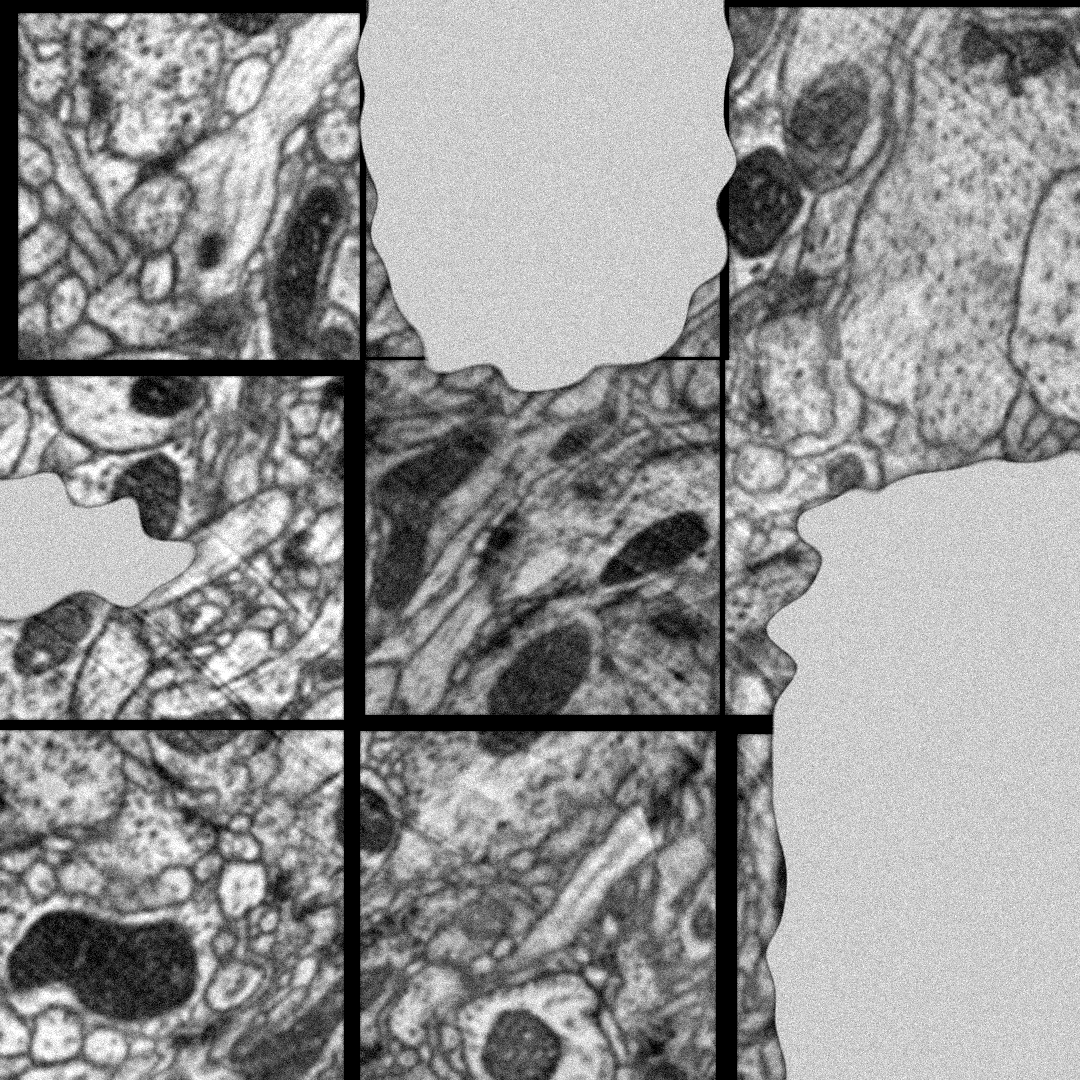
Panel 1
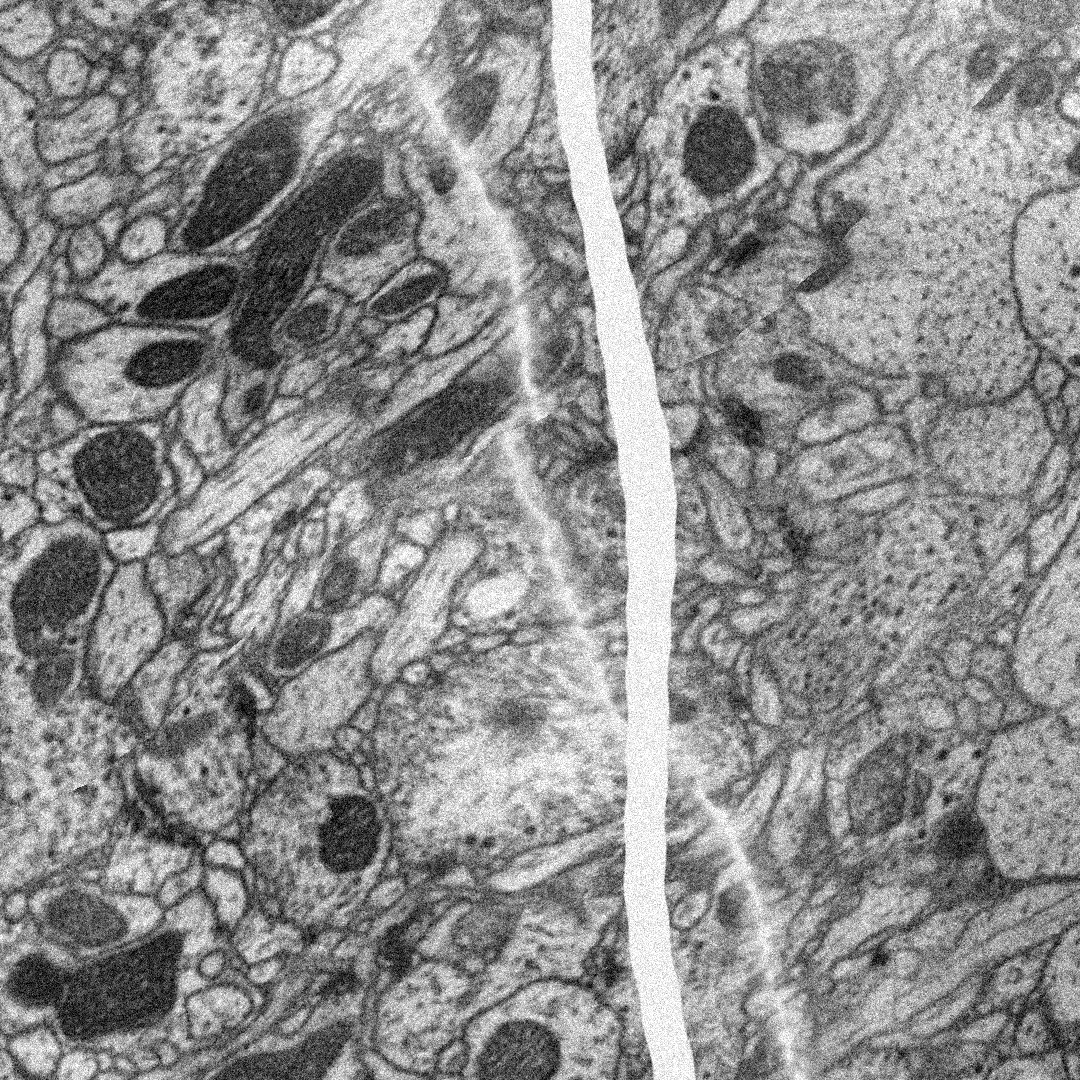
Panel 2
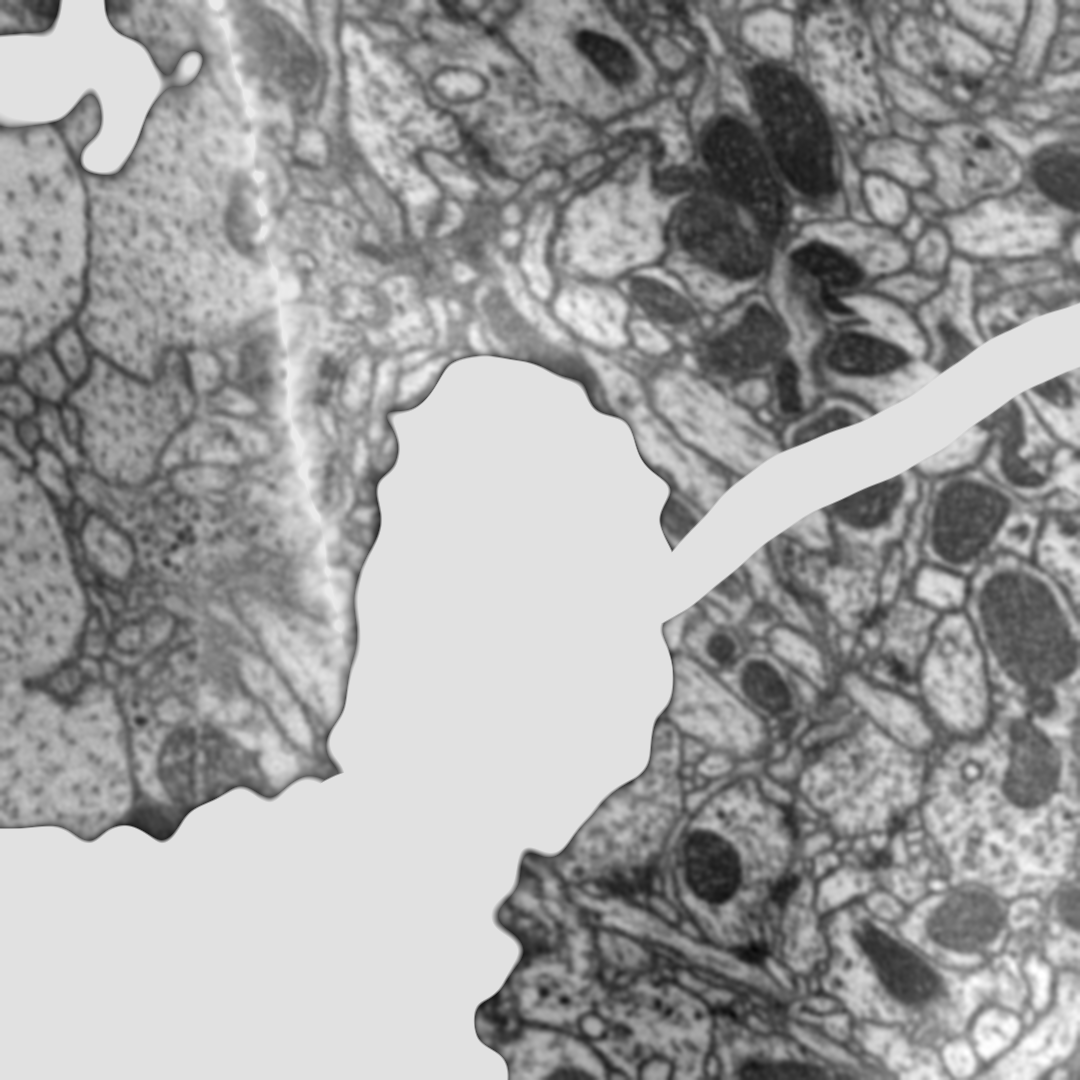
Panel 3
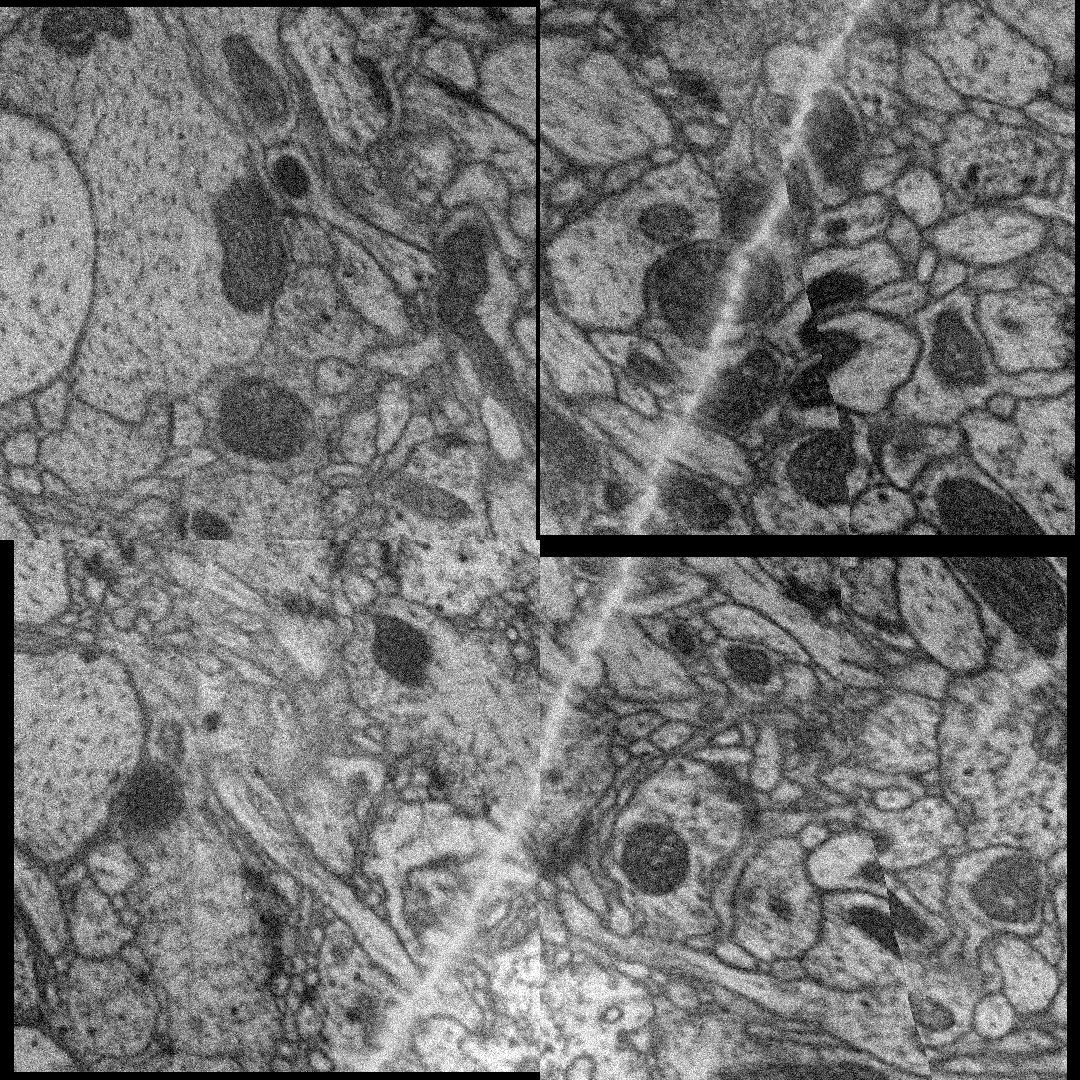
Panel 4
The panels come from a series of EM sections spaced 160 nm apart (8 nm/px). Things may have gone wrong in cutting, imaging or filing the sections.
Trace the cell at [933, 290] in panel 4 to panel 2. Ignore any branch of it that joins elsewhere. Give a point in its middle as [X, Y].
[86, 255]

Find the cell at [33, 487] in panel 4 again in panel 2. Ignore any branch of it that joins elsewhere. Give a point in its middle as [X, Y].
[1048, 532]

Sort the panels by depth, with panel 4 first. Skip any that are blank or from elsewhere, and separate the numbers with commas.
4, 3, 2, 1

